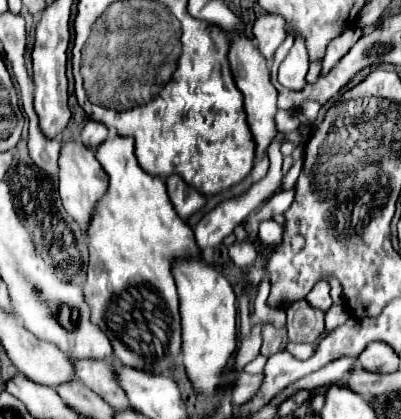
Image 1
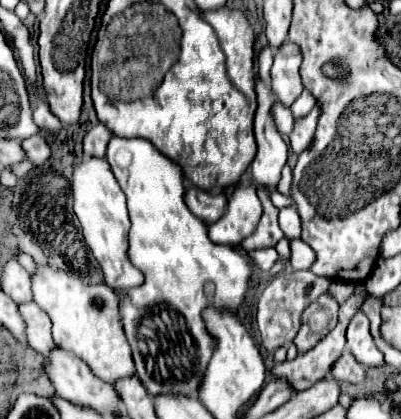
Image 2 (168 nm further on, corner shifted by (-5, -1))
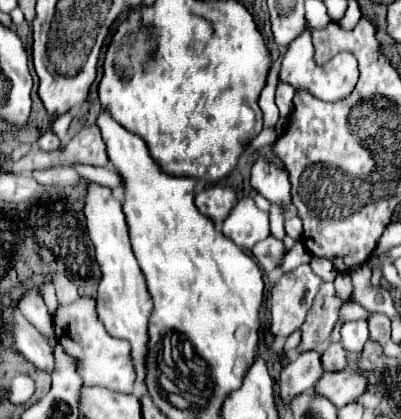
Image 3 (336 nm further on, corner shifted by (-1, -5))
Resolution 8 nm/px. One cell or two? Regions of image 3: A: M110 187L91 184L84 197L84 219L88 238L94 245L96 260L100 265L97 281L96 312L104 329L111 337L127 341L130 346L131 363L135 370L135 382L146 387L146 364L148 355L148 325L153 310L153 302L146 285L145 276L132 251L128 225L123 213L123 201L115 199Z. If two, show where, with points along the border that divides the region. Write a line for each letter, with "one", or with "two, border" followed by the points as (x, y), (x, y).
A: one

